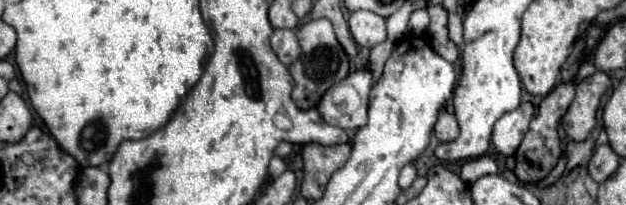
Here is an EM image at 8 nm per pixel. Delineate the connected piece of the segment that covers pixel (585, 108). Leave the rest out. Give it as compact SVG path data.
M601 71L593 73L591 77L583 79L577 85L575 99L569 105L569 109L561 121L565 133L573 141L583 141L593 131L595 113L597 113L597 107L601 103L603 93L607 91L607 87L609 87L609 77L607 77L607 73L601 73Z

